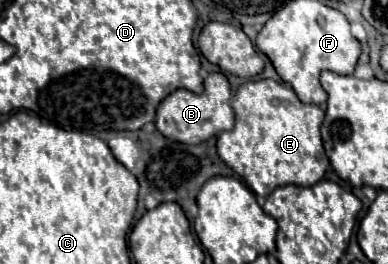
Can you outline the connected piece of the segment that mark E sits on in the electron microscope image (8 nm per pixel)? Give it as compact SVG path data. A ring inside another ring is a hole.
M250 80L238 88L232 108L236 124L230 132L220 134L218 154L246 180L254 194L268 196L278 186L294 184L306 188L322 180L330 162L320 138L324 120L320 106L300 102L290 86L276 80Z

